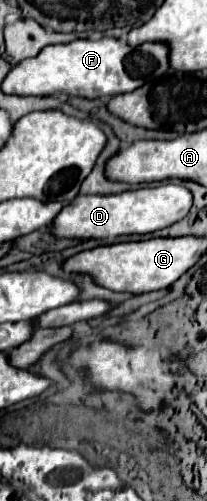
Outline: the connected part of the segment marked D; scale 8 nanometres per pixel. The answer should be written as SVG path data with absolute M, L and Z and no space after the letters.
M161 184L155 188L141 188L109 196L77 196L73 204L65 206L53 222L53 234L57 238L81 238L81 240L105 240L123 234L149 234L167 228L191 210L191 190L181 184Z

